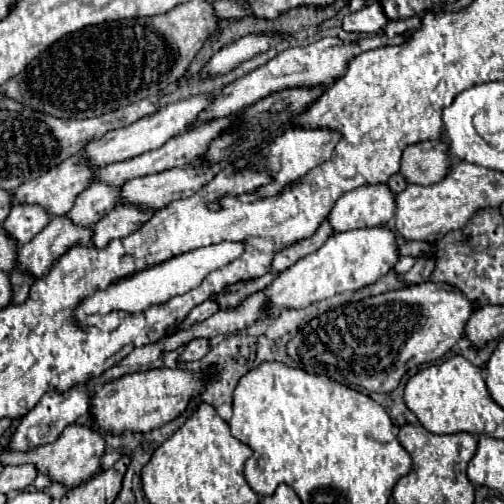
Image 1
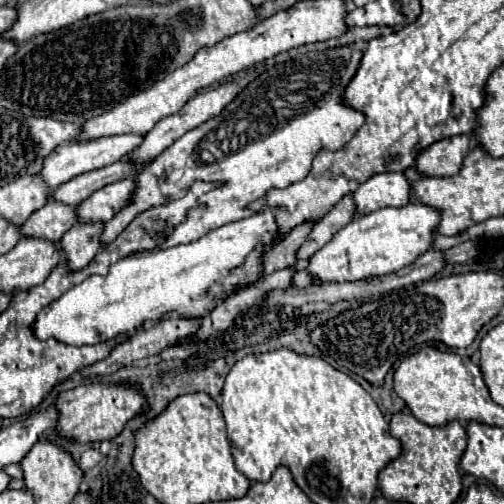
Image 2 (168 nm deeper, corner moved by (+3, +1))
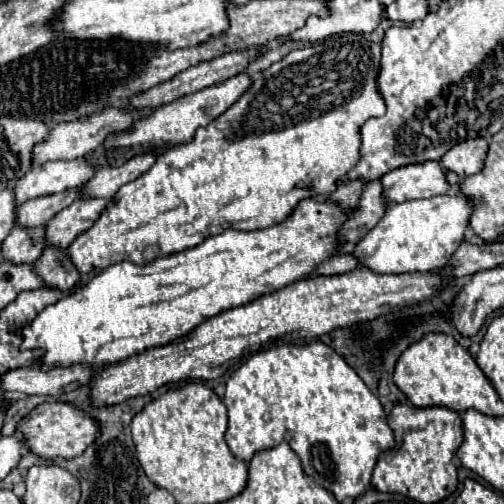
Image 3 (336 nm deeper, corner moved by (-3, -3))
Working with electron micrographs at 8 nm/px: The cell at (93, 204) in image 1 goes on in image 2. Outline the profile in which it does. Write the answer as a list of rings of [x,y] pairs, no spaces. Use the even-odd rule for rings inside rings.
[[[47,201],[41,209],[33,211],[29,219],[19,227],[23,237],[59,241],[65,231],[77,223],[75,207],[57,205],[57,201]]]

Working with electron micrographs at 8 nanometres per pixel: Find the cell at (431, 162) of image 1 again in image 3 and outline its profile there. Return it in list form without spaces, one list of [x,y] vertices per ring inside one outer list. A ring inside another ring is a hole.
[[[483,137],[477,139],[467,139],[451,147],[443,157],[441,165],[445,171],[453,171],[459,177],[469,177],[475,175],[483,169],[483,159],[487,153],[487,141]]]

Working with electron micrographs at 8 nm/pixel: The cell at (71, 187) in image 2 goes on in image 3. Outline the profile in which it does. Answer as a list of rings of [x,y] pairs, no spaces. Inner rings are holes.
[[[81,187],[65,189],[63,193],[37,197],[37,199],[31,199],[31,201],[19,205],[17,225],[23,225],[23,227],[47,225],[47,221],[51,221],[51,217],[55,217],[55,213],[63,211],[67,205],[71,205],[75,199],[79,199],[79,189]]]

